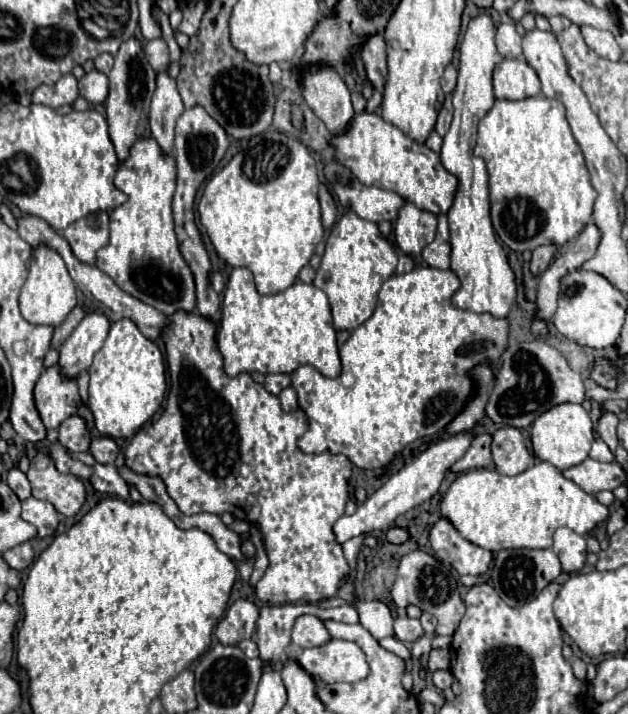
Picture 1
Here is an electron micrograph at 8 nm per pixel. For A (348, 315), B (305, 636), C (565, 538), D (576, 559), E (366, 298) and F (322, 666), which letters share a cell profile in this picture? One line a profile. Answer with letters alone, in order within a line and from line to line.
A E
B
C D
F

